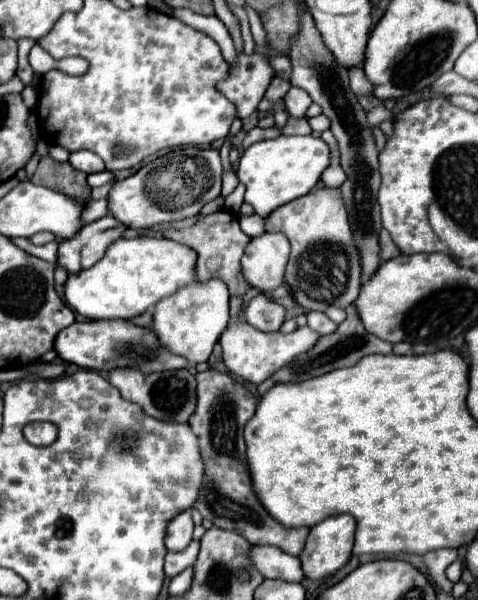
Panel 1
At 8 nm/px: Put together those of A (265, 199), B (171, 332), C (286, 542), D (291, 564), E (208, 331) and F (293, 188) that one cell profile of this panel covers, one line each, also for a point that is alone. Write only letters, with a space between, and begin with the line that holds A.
A F
B E
C
D

